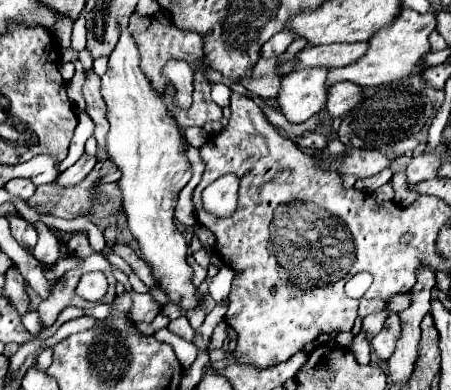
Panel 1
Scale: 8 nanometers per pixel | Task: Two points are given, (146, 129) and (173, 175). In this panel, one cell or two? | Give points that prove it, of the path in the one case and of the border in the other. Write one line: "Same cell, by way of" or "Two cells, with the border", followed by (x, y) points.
Same cell, by way of (168, 155)

